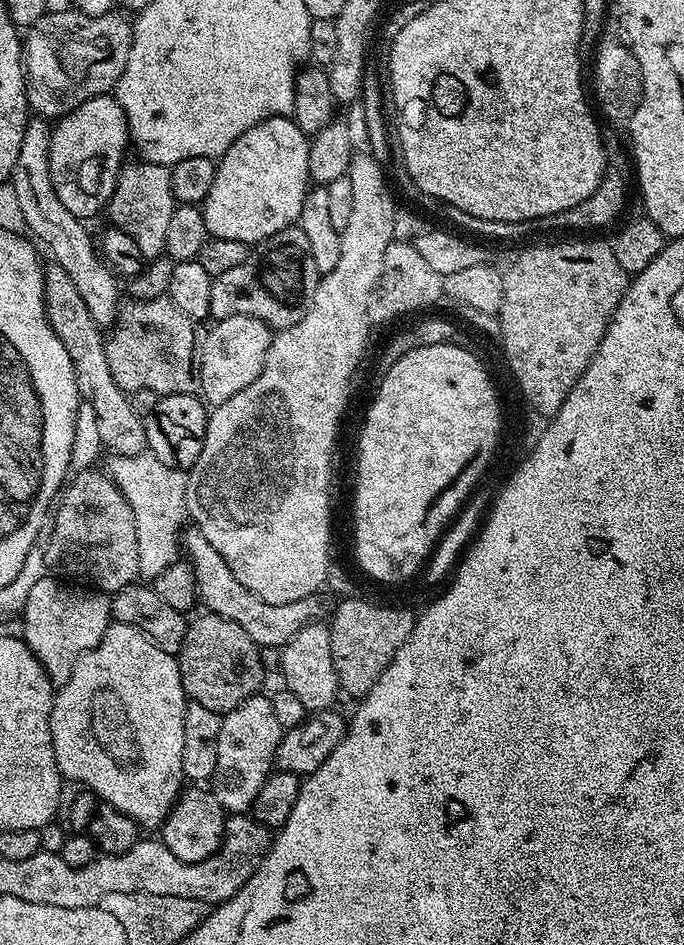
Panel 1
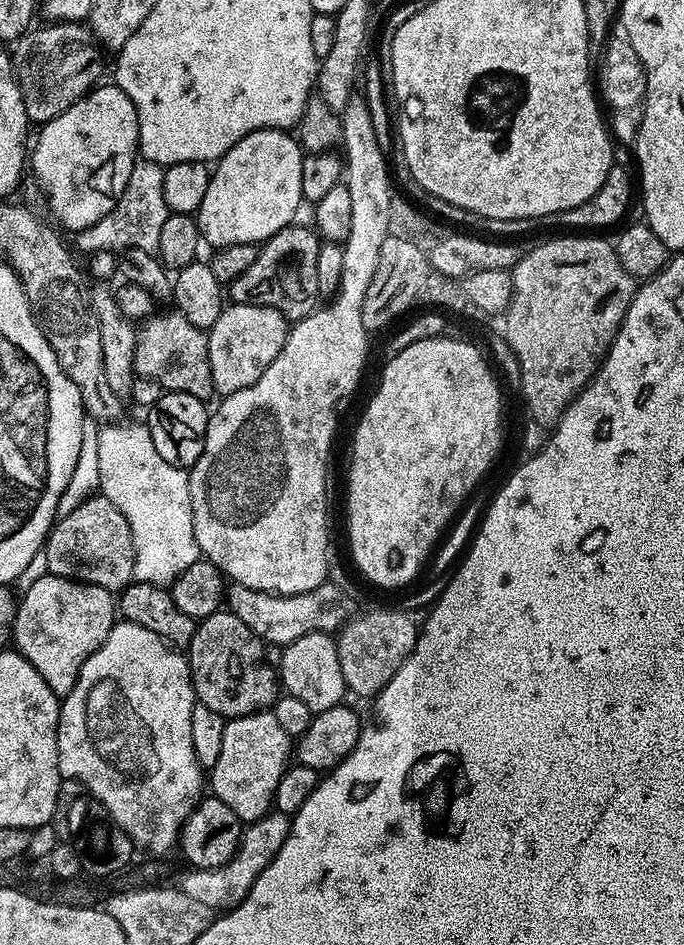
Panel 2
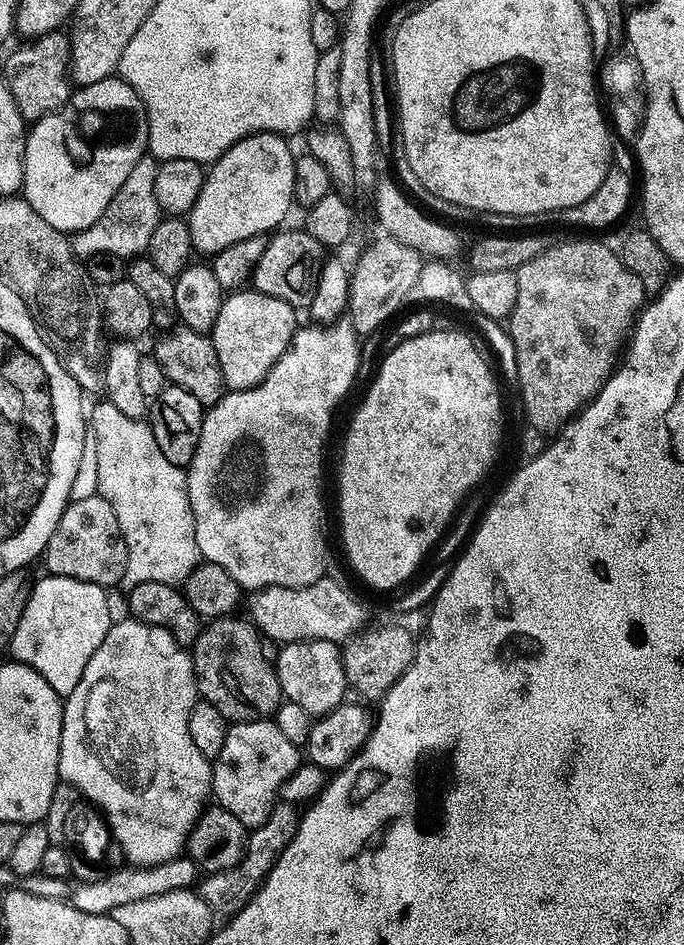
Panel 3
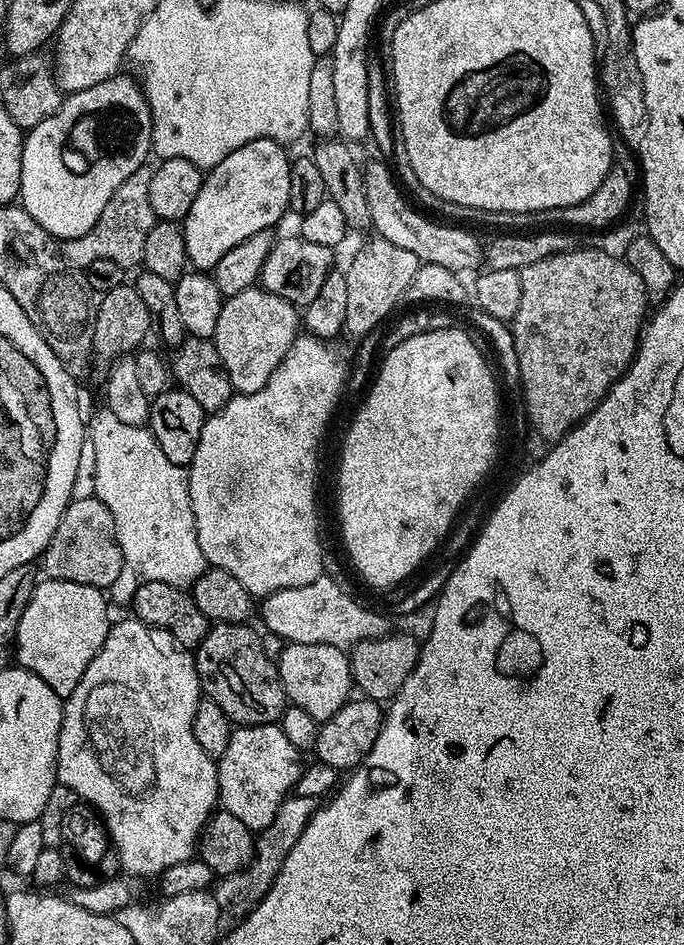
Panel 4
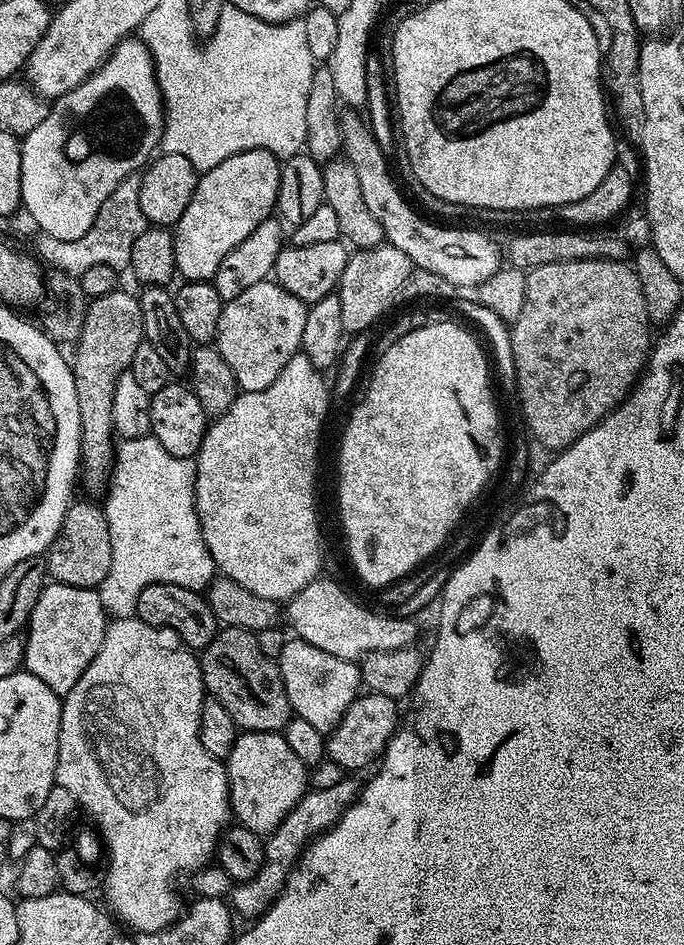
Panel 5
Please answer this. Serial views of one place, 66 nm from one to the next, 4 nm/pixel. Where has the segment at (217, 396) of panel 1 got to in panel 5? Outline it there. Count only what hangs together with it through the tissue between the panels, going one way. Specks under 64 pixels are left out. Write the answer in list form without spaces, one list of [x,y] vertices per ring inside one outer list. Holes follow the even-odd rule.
[[[269,278],[250,286],[238,298],[225,303],[218,318],[218,334],[214,341],[216,351],[226,358],[226,366],[234,370],[236,387],[240,392],[266,390],[278,374],[302,348],[302,330],[306,330],[308,305],[294,298],[275,279]]]

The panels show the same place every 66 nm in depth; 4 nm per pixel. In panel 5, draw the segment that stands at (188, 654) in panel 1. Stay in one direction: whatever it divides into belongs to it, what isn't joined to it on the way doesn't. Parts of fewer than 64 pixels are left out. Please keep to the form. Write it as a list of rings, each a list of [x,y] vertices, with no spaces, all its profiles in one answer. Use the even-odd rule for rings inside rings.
[[[221,627],[208,648],[199,653],[200,673],[204,690],[230,710],[237,729],[246,732],[280,732],[294,713],[286,698],[286,686],[280,677],[275,659],[262,654],[255,632],[246,629]]]

